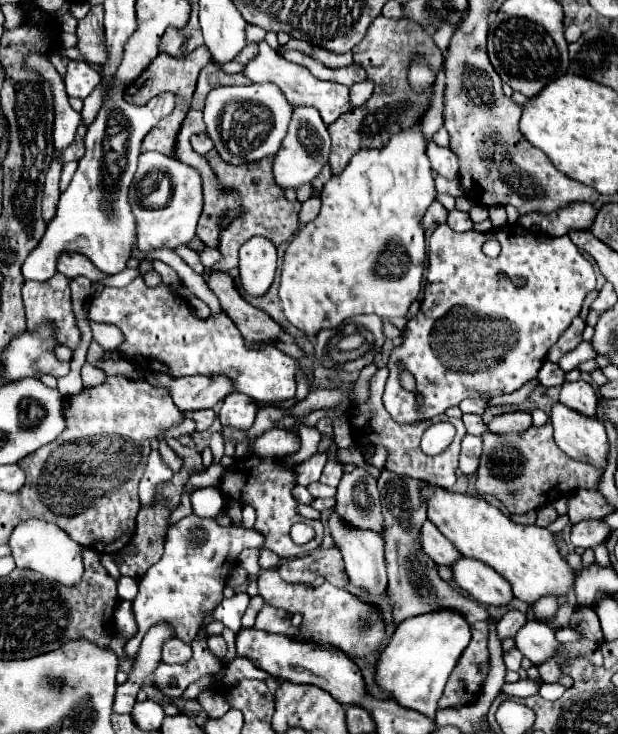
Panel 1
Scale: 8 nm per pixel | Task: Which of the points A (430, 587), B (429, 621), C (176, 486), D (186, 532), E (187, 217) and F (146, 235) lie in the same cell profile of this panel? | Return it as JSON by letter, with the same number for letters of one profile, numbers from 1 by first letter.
{"A":1,"B":2,"C":3,"D":4,"E":5,"F":5}

